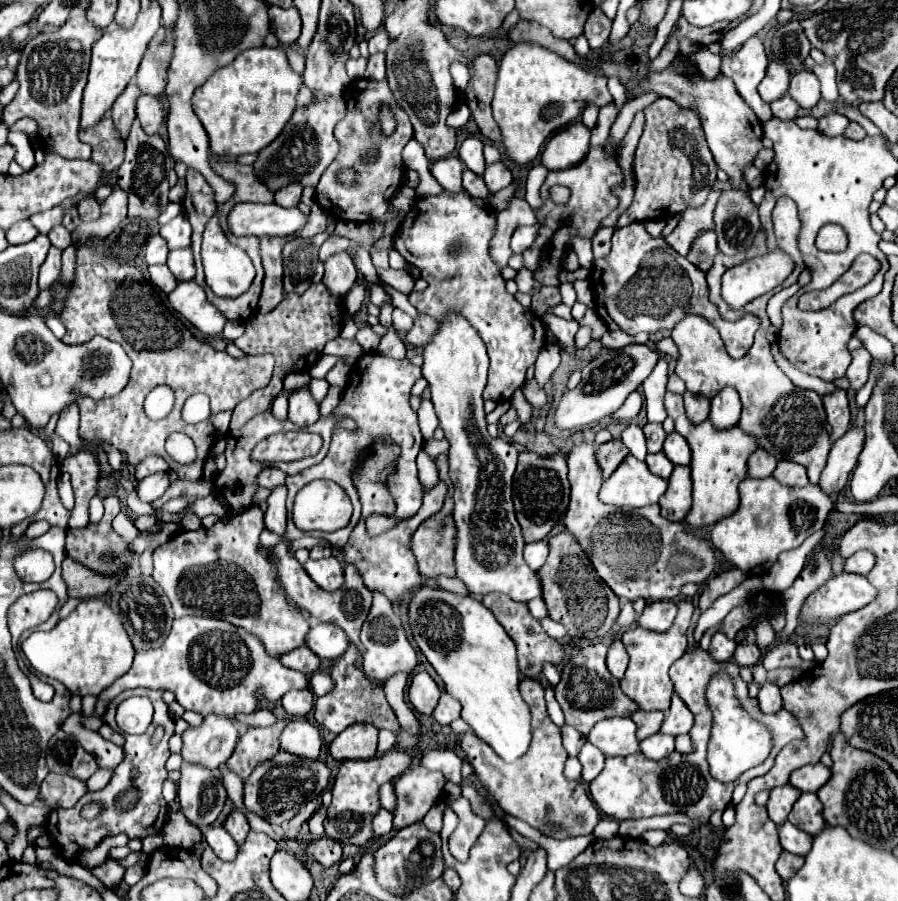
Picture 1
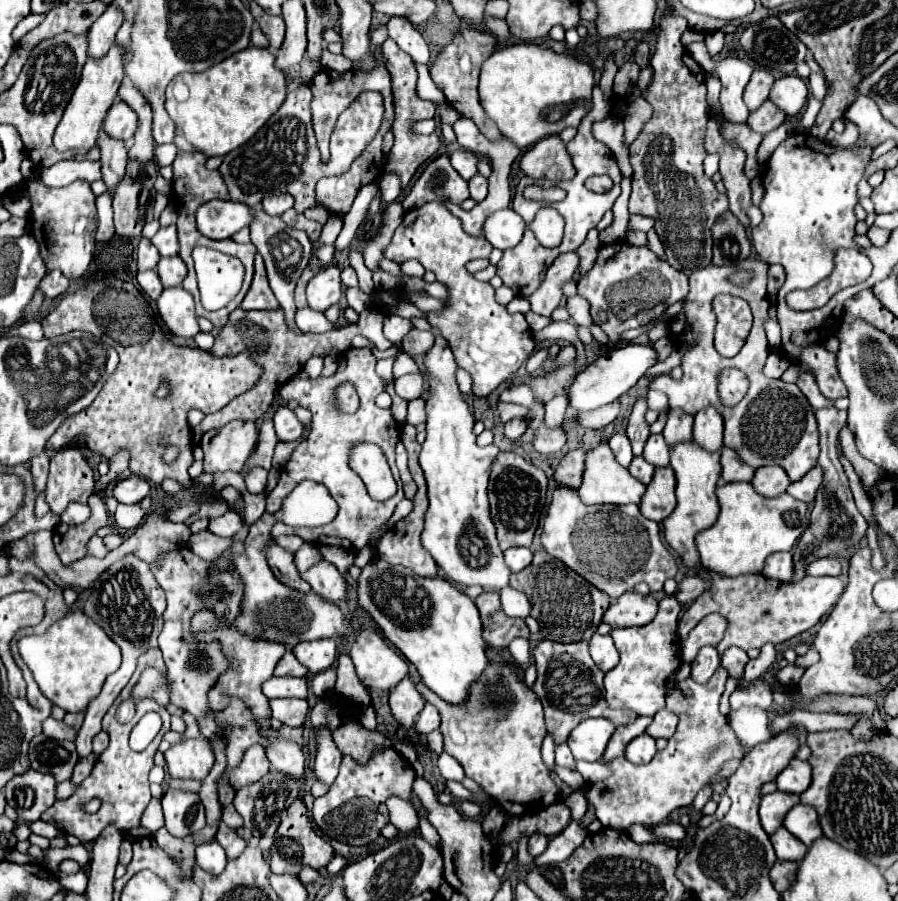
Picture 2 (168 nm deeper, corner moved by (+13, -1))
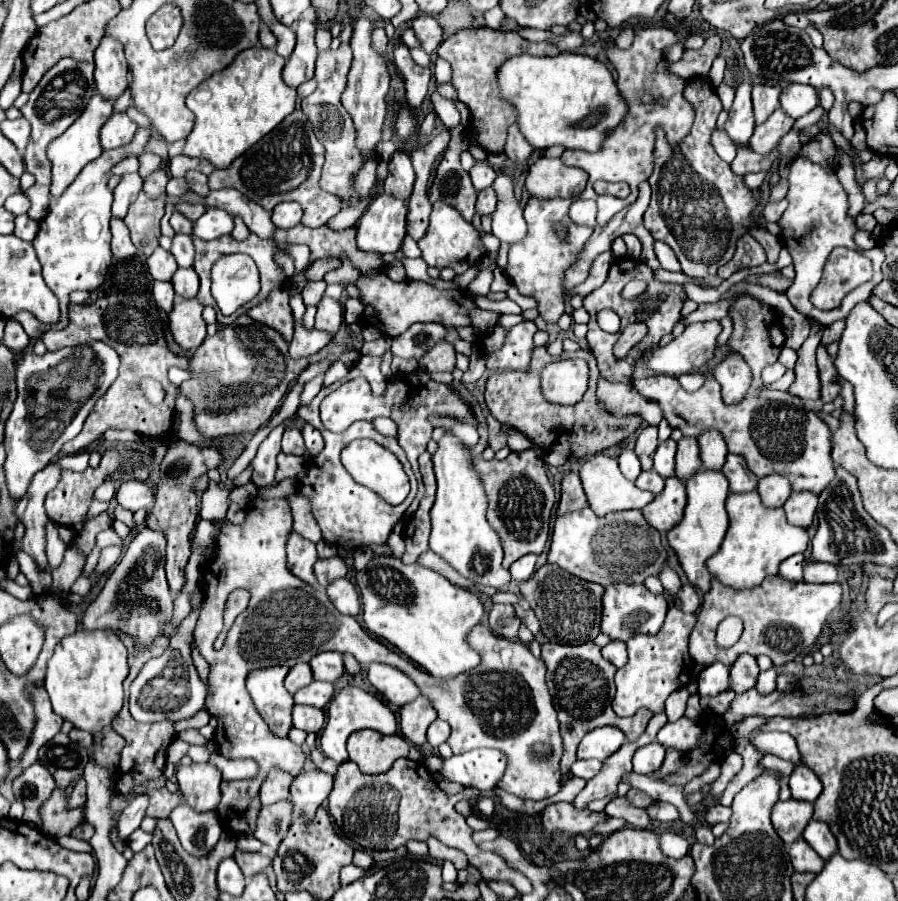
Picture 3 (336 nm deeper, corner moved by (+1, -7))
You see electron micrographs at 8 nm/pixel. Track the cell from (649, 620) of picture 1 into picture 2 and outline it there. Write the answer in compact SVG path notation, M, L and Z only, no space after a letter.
M634 589L622 593L610 603L610 609L602 615L602 621L612 629L618 627L642 627L654 619L658 611L658 601L652 595L640 595Z

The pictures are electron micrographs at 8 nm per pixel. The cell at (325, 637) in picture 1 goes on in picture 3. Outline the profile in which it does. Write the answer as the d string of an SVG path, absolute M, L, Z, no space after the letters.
M336 651L318 653L318 655L312 657L310 667L312 667L312 673L314 673L316 681L330 681L330 683L334 683L344 673L344 655L336 653Z

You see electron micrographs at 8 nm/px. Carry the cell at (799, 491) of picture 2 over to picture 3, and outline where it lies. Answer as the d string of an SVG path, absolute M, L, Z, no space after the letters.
M794 491L790 499L784 503L784 511L790 523L802 523L802 527L812 525L816 507L818 507L818 495L810 491Z

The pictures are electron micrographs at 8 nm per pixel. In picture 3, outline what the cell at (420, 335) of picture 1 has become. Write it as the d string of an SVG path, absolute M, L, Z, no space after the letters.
M442 339L418 363L420 363L420 369L424 369L426 373L452 371L454 363L456 363L456 351L448 341Z

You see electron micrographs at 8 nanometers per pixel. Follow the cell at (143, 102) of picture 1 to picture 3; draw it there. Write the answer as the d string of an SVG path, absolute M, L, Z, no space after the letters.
M114 113L100 131L102 149L116 149L128 145L134 139L138 125L126 113Z

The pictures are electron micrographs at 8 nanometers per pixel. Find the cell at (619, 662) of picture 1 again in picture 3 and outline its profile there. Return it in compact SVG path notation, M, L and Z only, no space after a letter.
M610 641L606 647L602 647L602 655L604 659L608 659L614 667L624 667L628 661L628 653L626 653L626 643L624 641Z

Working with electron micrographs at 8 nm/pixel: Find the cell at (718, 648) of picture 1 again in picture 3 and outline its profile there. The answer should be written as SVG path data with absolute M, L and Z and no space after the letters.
M718 661L704 667L700 677L698 677L698 693L702 697L706 697L706 695L714 697L714 695L726 691L726 687L730 685L730 673L728 671L730 669L724 663L718 663Z

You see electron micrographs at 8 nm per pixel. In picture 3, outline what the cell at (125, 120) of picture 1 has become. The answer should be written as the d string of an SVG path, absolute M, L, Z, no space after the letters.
M126 173L126 175L122 175L118 187L114 189L112 215L124 219L130 203L138 197L140 189L142 189L142 177L138 173Z

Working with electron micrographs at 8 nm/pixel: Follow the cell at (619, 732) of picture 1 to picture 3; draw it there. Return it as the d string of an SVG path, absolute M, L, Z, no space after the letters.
M602 727L594 729L578 745L578 759L598 759L604 761L614 751L620 749L620 745L626 741L622 731L618 727Z

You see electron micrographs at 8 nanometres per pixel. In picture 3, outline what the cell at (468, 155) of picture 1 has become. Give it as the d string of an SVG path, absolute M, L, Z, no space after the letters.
M474 163L474 167L470 169L470 177L472 177L474 187L480 191L480 189L486 189L492 185L496 171L488 163Z

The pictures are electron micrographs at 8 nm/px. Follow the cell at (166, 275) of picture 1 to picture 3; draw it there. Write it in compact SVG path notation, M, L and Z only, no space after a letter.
M154 281L154 299L158 303L160 309L164 309L166 313L170 313L172 303L174 303L174 287L172 283L164 283L164 281Z

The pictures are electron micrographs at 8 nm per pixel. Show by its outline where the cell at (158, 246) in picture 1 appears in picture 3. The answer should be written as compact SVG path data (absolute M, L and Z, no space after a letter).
M158 247L150 257L148 257L148 271L156 281L170 281L178 265L174 263L174 257L170 251Z

